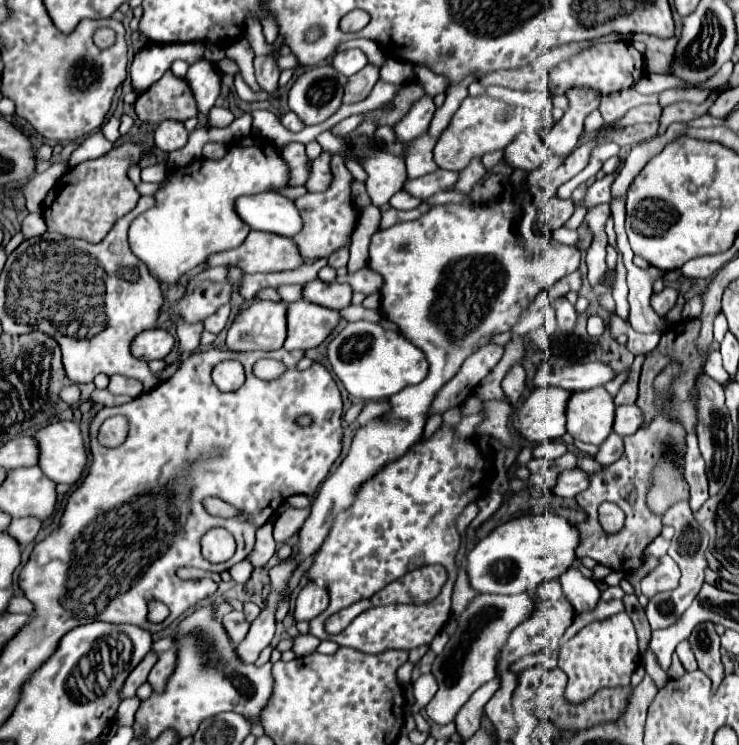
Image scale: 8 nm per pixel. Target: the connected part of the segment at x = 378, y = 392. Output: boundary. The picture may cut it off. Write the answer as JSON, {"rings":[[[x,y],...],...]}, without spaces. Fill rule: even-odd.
{"rings":[[[348,323],[340,333],[332,335],[328,345],[328,361],[352,397],[362,401],[388,399],[408,385],[420,383],[428,375],[426,355],[398,331],[388,331],[378,323]]]}

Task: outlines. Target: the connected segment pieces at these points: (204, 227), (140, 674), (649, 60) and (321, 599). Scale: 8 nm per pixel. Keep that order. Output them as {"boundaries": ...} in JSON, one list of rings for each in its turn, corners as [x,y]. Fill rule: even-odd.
{"boundaries":[[[[262,135],[242,137],[240,141],[232,143],[228,147],[228,153],[218,161],[198,159],[186,167],[170,171],[166,185],[156,193],[156,207],[144,211],[144,215],[140,215],[132,221],[130,231],[128,231],[130,247],[132,247],[134,255],[138,255],[138,259],[142,259],[150,267],[150,271],[154,271],[154,275],[158,275],[160,281],[174,283],[182,275],[192,271],[194,267],[200,267],[202,263],[206,263],[206,259],[210,255],[240,247],[244,243],[244,239],[250,233],[250,225],[244,223],[240,219],[240,215],[236,213],[238,197],[266,193],[272,189],[280,191],[280,189],[288,187],[288,181],[290,181],[290,167],[282,159],[278,147],[272,141],[268,141]]],[[[148,653],[148,655],[142,659],[142,663],[140,663],[140,665],[128,675],[128,679],[124,681],[124,687],[122,687],[122,691],[120,691],[120,699],[128,699],[128,697],[134,697],[134,695],[136,695],[136,689],[146,681],[146,677],[148,677],[150,669],[154,667],[156,659],[158,659],[158,655],[154,655],[154,653]]],[[[652,35],[642,37],[646,43],[646,71],[648,73],[664,73],[672,67],[674,61],[674,51],[678,45],[676,37],[670,39],[658,39]]],[[[308,583],[296,597],[296,607],[294,607],[294,619],[296,623],[300,621],[310,621],[318,617],[322,611],[328,607],[328,595],[324,587],[316,583]]]]}

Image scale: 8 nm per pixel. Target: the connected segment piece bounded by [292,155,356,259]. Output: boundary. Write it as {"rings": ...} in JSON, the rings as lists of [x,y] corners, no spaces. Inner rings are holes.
{"rings":[[[332,155],[332,171],[334,171],[334,181],[332,181],[330,189],[326,189],[324,193],[306,193],[304,197],[294,201],[298,211],[302,211],[304,229],[292,239],[298,243],[298,249],[302,251],[304,259],[328,257],[332,251],[336,251],[338,247],[342,247],[350,241],[352,229],[356,227],[354,205],[352,205],[352,197],[350,197],[352,175],[344,165],[342,155]]]}

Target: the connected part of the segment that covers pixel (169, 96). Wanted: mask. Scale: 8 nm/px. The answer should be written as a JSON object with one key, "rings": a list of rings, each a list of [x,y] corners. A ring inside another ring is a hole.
{"rings":[[[166,71],[160,81],[156,81],[148,91],[144,91],[134,103],[136,115],[144,123],[160,123],[162,119],[186,121],[198,115],[194,93],[186,79],[176,77],[172,71]]]}

